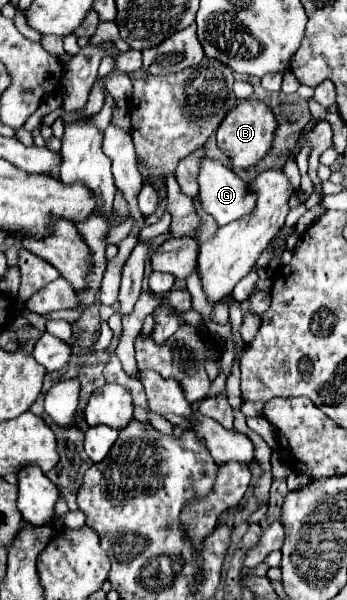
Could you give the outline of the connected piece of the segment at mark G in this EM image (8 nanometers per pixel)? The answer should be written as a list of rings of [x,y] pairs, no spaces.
[[[209,157],[201,163],[199,195],[203,209],[213,215],[219,225],[227,225],[255,211],[255,193],[251,193],[251,185],[229,167],[221,165],[221,161]]]

